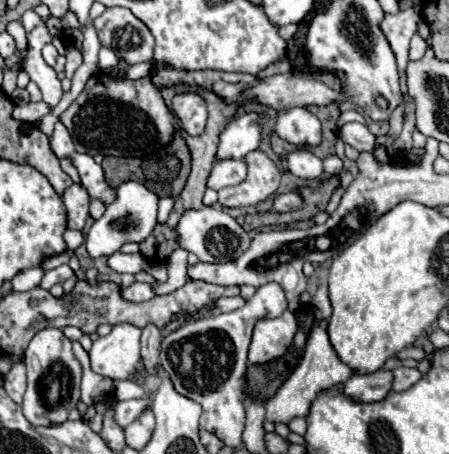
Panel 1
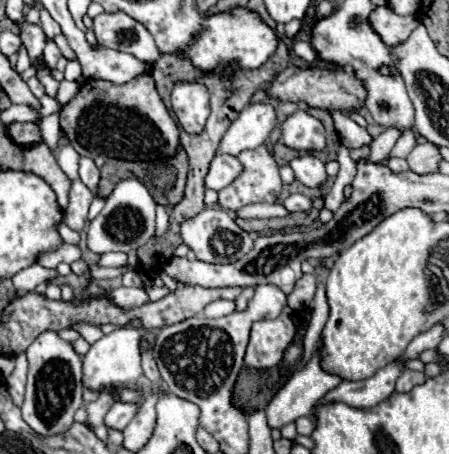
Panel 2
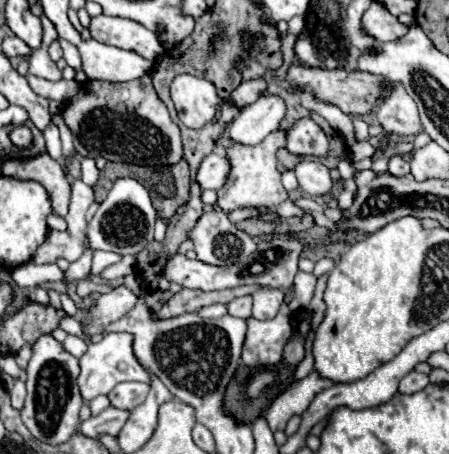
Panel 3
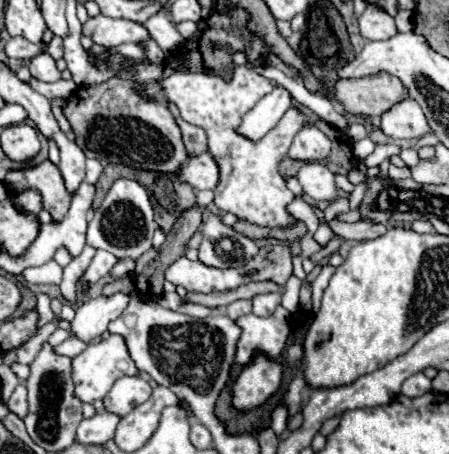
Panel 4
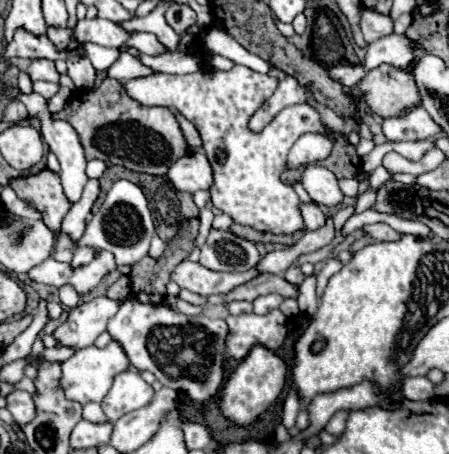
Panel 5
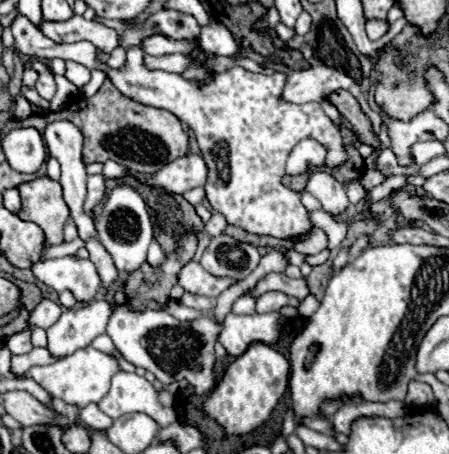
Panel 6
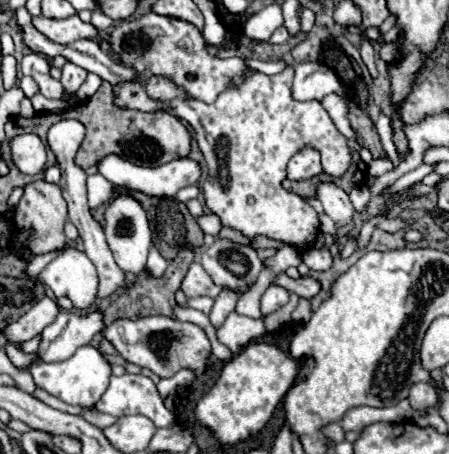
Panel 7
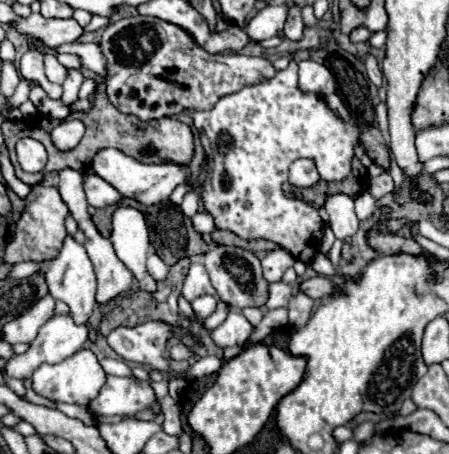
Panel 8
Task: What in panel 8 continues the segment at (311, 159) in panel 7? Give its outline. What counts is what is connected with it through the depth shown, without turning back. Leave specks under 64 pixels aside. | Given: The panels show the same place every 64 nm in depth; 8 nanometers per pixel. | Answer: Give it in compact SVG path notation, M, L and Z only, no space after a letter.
M300 158L300 160L292 162L292 166L290 166L290 178L288 178L290 184L306 188L306 186L316 184L318 180L320 180L320 176L318 176L316 164L312 164L312 160Z

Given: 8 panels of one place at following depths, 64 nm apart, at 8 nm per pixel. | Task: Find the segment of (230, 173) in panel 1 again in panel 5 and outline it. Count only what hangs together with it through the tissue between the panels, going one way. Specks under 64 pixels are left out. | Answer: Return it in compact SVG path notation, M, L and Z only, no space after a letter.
M194 150L180 158L166 174L166 178L174 184L176 190L196 192L210 190L212 186L212 166L202 150Z

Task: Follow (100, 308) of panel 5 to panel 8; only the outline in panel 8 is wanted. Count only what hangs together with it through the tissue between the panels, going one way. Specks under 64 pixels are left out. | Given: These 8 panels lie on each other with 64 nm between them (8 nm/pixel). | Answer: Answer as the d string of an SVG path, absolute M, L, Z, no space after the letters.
M64 314L64 316L54 316L52 320L48 320L48 322L40 328L38 336L30 342L30 350L28 350L28 352L16 354L14 358L8 360L8 364L6 364L6 374L12 376L12 378L28 378L28 376L32 376L32 372L34 372L40 364L44 364L44 362L48 362L48 364L58 364L58 362L70 358L72 354L76 354L76 352L84 346L84 342L88 340L88 332L90 332L90 326L88 326L88 324L76 324L76 322L72 320L72 316L68 316L68 314Z

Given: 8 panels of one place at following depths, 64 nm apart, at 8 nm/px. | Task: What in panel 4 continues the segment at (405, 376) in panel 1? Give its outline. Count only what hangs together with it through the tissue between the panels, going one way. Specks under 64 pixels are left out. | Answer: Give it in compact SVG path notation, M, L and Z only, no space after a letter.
M412 374L404 380L402 384L402 394L408 396L408 398L416 398L416 396L422 396L426 392L430 392L432 386L430 386L430 380L424 376L424 374Z

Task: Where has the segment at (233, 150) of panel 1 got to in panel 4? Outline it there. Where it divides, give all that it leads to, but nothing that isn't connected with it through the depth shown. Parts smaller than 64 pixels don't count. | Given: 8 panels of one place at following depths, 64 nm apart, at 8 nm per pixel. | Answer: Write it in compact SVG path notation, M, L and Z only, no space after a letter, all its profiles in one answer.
M276 86L252 110L244 114L244 120L240 122L236 132L240 132L240 136L248 136L248 140L260 140L280 122L280 118L290 106L290 100L292 96L288 94L288 90Z

